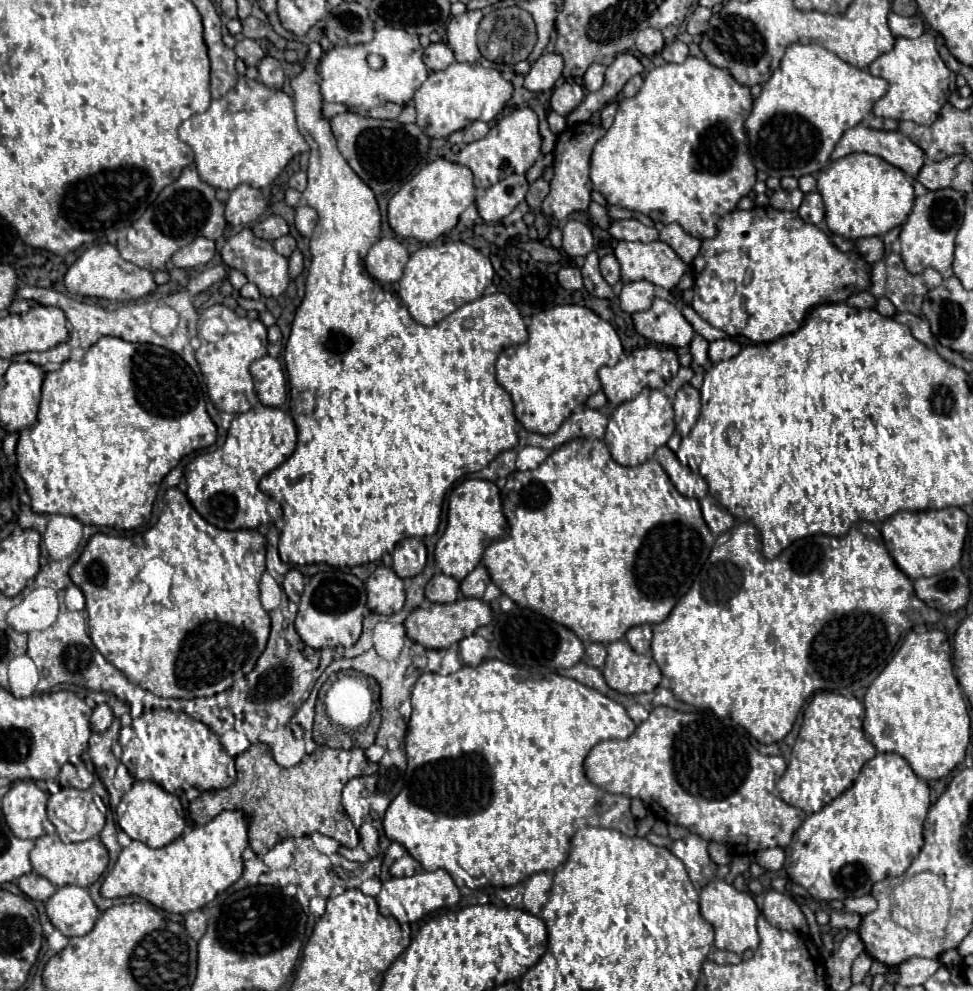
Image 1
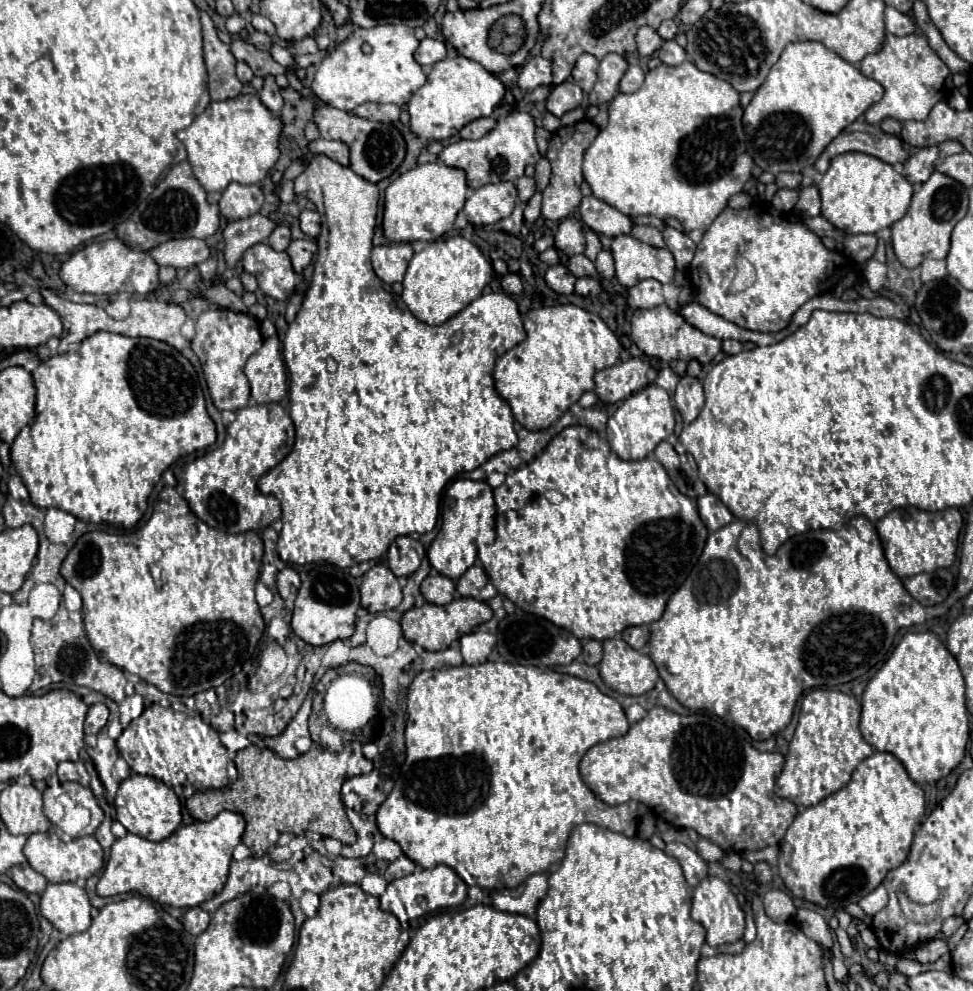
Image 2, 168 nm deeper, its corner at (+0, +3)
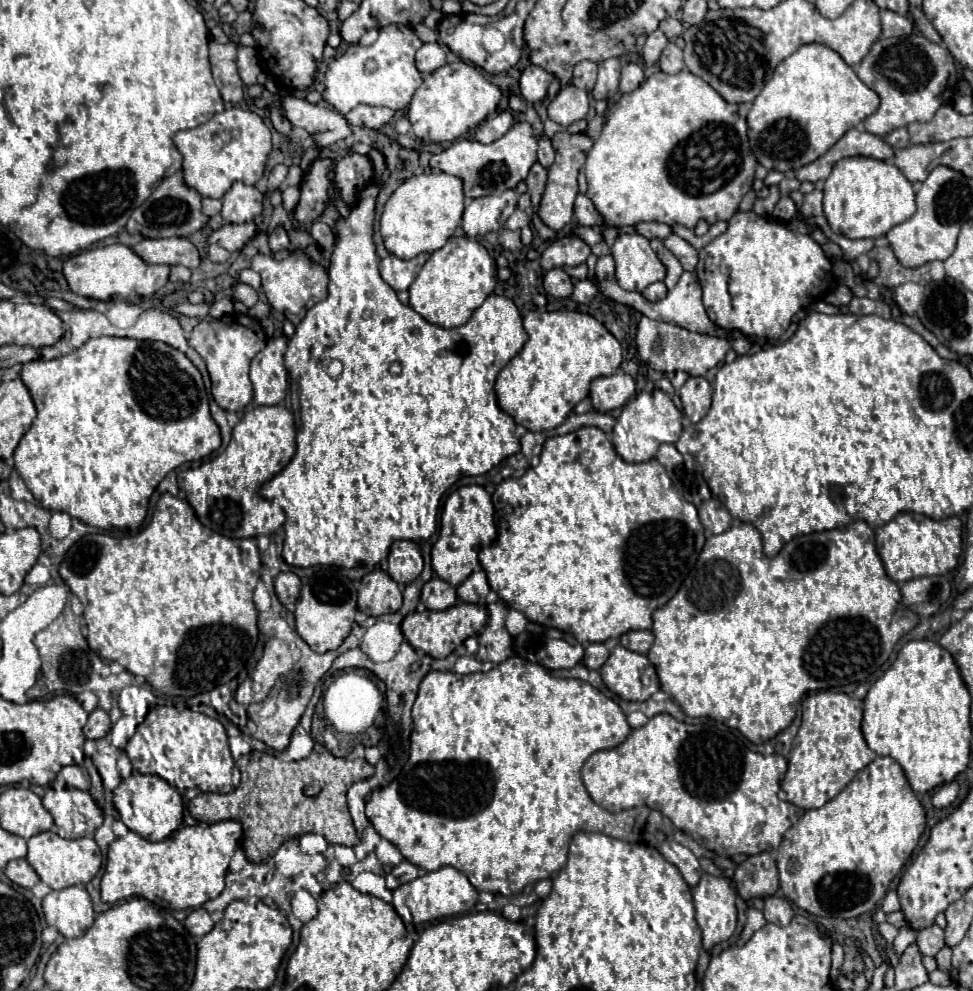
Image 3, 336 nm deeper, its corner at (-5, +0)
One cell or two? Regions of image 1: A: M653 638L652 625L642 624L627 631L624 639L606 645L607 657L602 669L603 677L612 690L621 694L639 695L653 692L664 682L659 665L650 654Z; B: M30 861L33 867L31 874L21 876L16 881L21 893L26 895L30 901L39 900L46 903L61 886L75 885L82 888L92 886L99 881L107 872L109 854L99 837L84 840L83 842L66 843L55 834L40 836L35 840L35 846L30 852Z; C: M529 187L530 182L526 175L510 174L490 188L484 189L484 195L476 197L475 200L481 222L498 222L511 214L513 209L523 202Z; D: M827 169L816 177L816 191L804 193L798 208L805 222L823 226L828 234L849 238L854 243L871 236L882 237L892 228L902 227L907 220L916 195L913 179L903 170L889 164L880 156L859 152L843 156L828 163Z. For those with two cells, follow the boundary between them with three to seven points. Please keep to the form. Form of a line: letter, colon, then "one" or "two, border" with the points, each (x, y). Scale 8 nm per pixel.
A: two, border (624, 639), (638, 653), (649, 653)
B: two, border (33, 871), (46, 877), (56, 887)
C: one
D: two, border (816, 191), (820, 195), (824, 207), (824, 223)

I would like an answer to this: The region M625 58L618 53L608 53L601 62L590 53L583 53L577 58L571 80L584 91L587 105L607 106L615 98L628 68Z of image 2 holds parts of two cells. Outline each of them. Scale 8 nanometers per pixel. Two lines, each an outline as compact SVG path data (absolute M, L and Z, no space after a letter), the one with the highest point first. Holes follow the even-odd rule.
M583 53L577 58L571 73L571 80L588 95L597 81L599 61L590 53Z
M608 53L599 62L597 81L591 92L586 95L587 105L607 106L615 98L619 83L628 68L628 61L625 58L626 56L618 53Z

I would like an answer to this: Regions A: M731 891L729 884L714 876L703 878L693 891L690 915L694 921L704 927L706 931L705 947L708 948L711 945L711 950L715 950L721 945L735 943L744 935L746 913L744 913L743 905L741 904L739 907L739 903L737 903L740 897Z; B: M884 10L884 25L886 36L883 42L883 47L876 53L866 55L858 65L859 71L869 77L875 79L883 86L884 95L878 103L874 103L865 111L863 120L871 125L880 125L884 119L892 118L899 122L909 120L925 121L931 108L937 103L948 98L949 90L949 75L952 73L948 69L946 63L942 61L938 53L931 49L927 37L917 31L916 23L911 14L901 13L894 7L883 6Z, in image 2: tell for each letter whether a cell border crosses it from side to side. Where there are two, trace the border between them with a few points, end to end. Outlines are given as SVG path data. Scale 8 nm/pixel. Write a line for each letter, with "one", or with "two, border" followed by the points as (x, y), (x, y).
A: one
B: two, border (886, 32), (898, 35), (916, 32)

